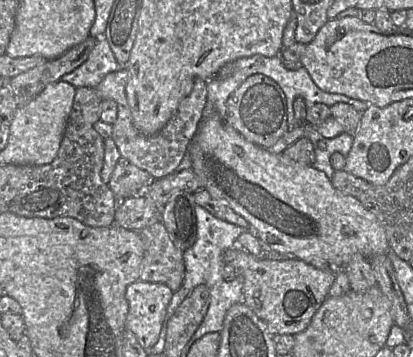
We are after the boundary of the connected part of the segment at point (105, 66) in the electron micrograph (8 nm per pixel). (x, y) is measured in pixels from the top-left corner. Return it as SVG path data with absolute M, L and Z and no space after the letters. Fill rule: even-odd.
M105 36L99 38L89 53L87 59L76 69L61 77L61 81L78 87L95 87L102 79L111 72L125 68L125 64L120 64Z

